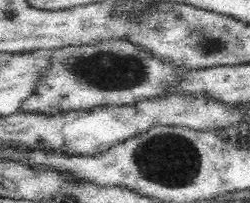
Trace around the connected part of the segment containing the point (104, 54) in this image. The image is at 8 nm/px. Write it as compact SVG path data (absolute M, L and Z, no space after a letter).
M109 38L99 40L95 44L67 44L49 50L45 55L47 55L47 68L39 74L35 90L23 102L21 109L23 111L51 115L68 110L87 110L100 105L123 108L125 105L133 105L147 99L165 97L168 90L177 86L182 76L189 70L155 56L150 50L131 42L128 38Z

